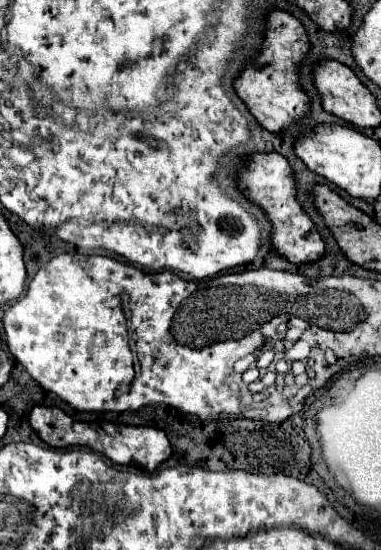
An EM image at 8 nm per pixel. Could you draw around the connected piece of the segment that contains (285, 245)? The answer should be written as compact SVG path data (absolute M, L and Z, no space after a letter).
M255 154L249 162L249 166L241 172L241 188L245 196L259 204L267 216L273 222L273 246L279 250L281 256L285 256L293 264L305 264L315 262L325 256L327 244L323 236L319 234L317 224L311 220L311 216L303 210L303 204L299 202L297 194L297 182L293 176L293 168L289 160L281 154Z

